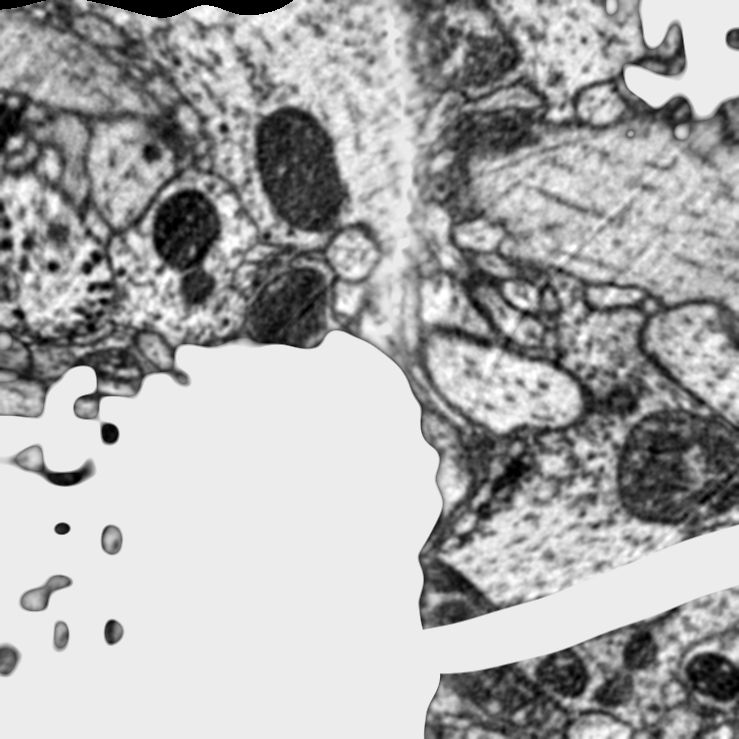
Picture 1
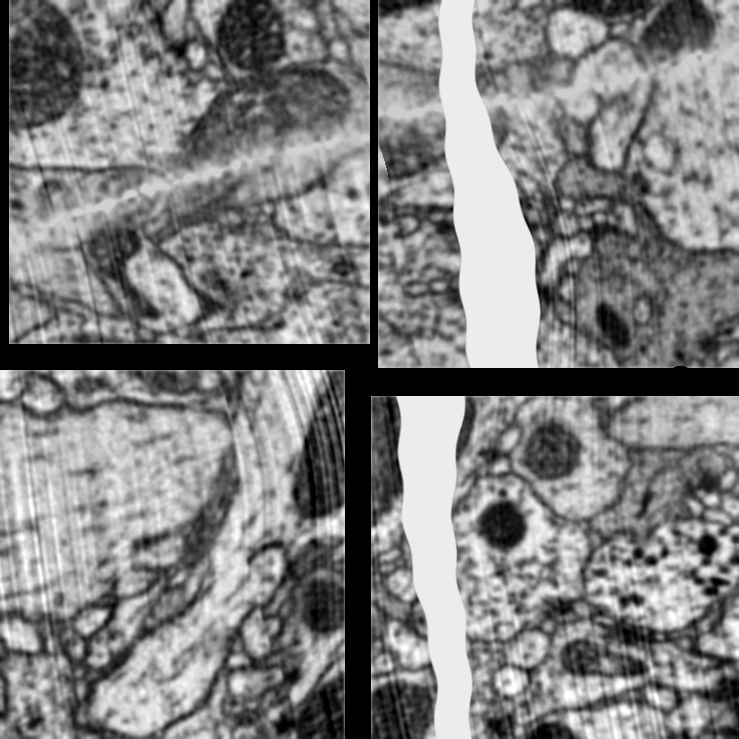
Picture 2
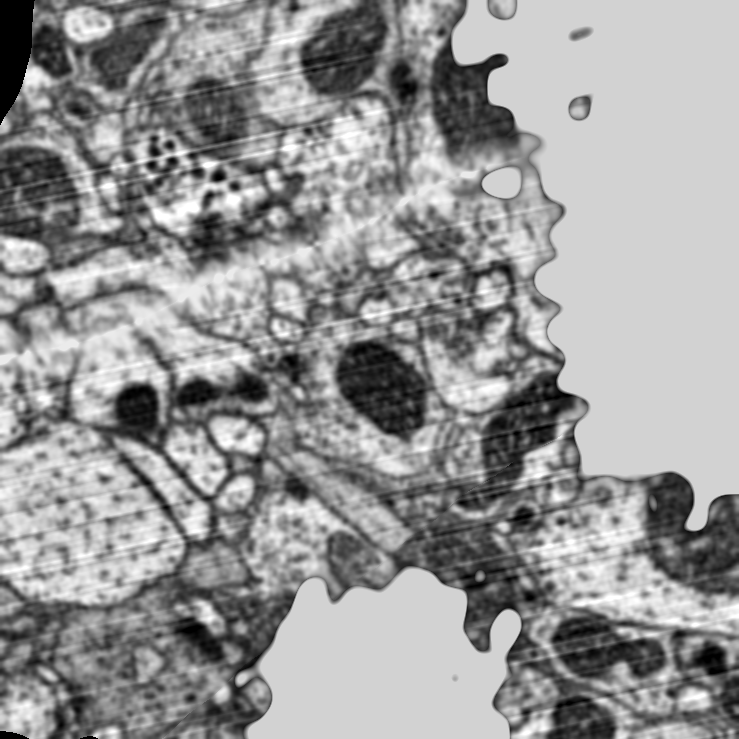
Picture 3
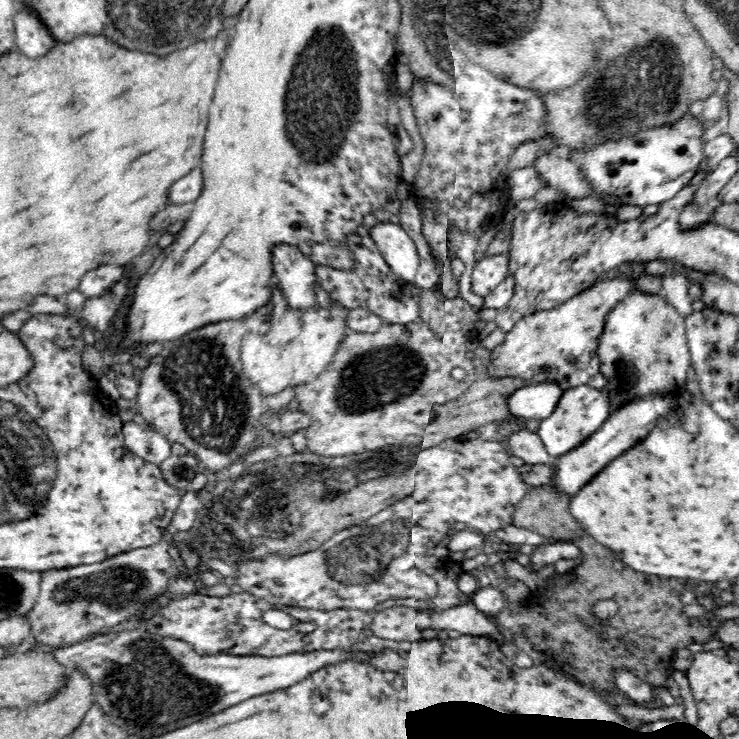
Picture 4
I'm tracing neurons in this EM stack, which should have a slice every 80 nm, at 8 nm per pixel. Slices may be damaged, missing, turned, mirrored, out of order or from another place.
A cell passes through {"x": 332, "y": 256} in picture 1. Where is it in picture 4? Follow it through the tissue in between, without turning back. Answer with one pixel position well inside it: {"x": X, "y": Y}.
{"x": 295, "y": 270}

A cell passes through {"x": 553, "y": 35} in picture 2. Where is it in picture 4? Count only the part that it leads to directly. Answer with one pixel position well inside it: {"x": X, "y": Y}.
{"x": 536, "y": 402}

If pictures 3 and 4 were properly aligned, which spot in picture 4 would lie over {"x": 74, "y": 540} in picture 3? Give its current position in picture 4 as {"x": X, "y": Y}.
{"x": 681, "y": 522}

